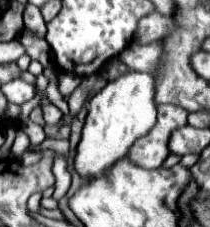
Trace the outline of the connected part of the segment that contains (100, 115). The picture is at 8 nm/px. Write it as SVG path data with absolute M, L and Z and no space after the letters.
M127 69L117 79L109 81L91 101L89 113L85 119L83 135L77 145L75 169L83 177L99 177L103 175L115 161L125 157L127 149L135 139L143 137L157 121L157 105L155 105L155 77L149 73Z

